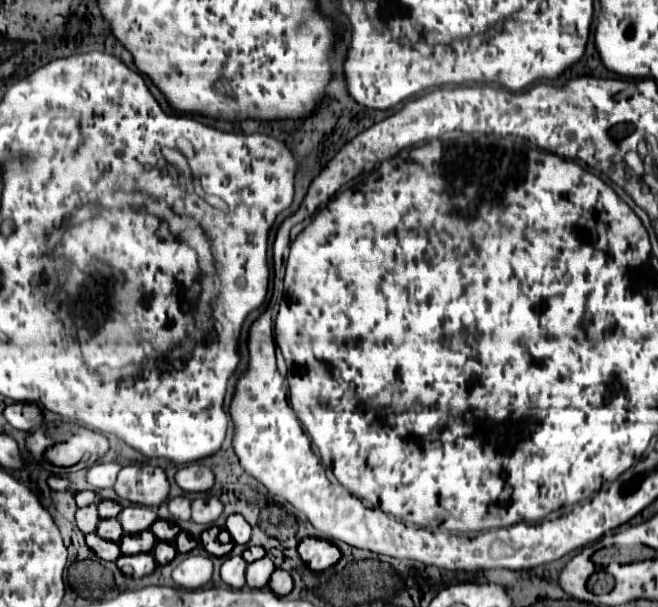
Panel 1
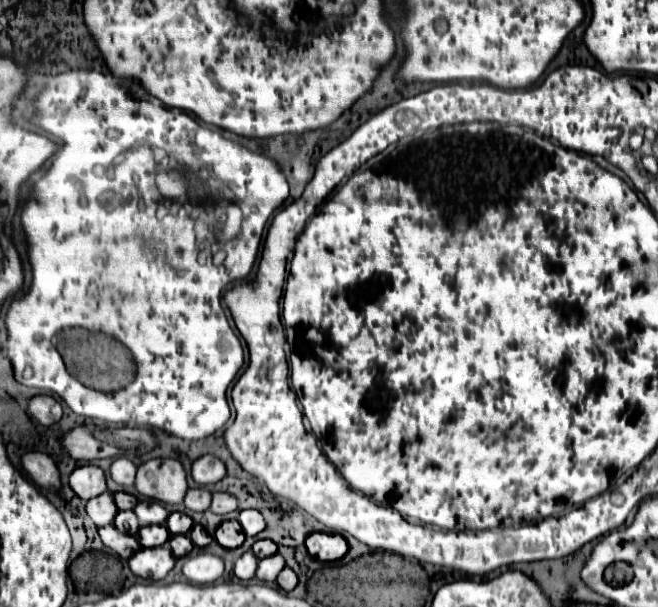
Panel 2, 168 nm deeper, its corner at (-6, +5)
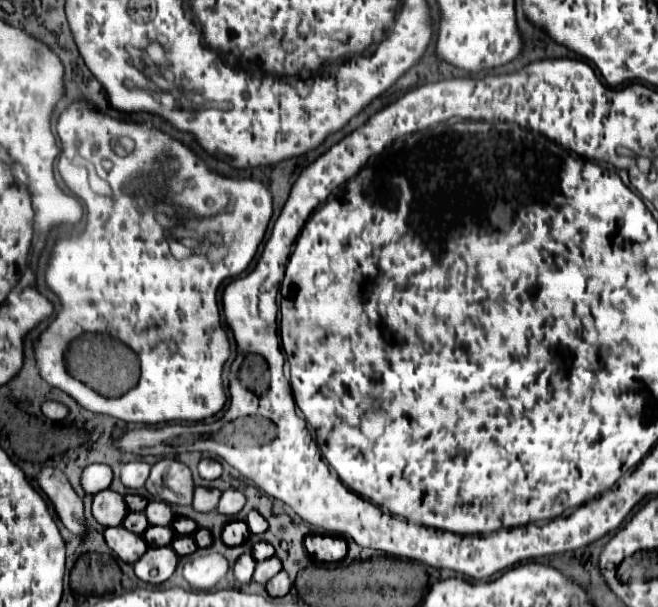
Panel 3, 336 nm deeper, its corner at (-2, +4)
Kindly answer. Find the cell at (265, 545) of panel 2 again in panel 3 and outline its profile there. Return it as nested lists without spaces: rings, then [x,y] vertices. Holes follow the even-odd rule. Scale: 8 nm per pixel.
[[[257,541],[257,543],[253,545],[251,555],[253,555],[257,561],[263,561],[263,559],[267,559],[267,557],[273,557],[275,551],[273,551],[273,545],[271,545],[271,543],[267,543],[267,541]]]

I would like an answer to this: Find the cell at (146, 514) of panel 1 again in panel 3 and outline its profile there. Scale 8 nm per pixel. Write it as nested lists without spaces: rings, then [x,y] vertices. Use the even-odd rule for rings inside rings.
[[[151,501],[145,509],[149,525],[169,525],[173,519],[173,509],[163,501]]]

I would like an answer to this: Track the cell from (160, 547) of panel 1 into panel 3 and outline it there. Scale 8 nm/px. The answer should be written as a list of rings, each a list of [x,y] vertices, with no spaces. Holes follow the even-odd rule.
[[[177,535],[171,543],[171,547],[175,549],[177,555],[189,555],[189,553],[195,553],[197,551],[197,543],[193,539],[193,535]]]

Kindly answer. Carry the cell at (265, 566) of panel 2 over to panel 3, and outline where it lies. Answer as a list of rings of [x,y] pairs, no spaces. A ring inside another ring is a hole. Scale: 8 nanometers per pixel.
[[[269,557],[269,559],[257,563],[253,579],[255,579],[257,583],[263,583],[263,585],[265,585],[265,583],[267,583],[273,575],[277,575],[279,571],[281,571],[281,561],[279,561],[279,557]]]

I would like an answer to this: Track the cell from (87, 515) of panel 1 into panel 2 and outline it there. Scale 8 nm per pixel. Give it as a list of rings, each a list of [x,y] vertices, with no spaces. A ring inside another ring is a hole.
[[[103,492],[95,498],[91,498],[87,502],[87,514],[89,518],[95,522],[95,526],[109,526],[113,520],[115,520],[115,514],[119,512],[119,508],[115,506],[115,500],[113,500],[113,492]]]

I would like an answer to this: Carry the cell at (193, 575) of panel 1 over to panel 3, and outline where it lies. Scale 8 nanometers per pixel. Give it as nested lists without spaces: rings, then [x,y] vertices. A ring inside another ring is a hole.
[[[219,553],[189,555],[183,565],[183,577],[193,589],[213,589],[227,573],[227,559]]]

